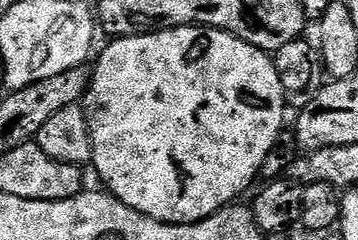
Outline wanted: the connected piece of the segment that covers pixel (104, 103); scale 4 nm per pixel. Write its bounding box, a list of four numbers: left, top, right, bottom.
[81,27,288,223]

